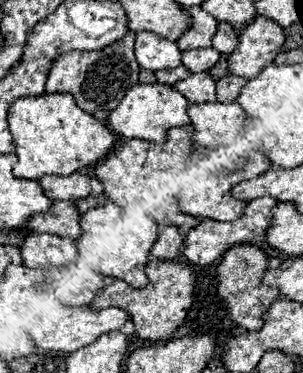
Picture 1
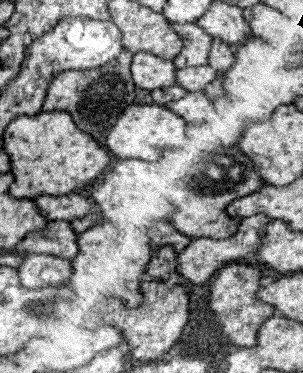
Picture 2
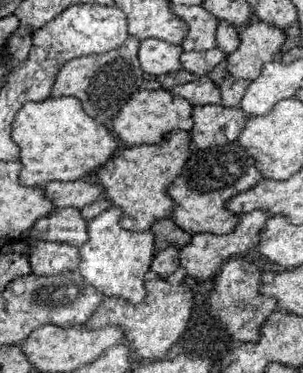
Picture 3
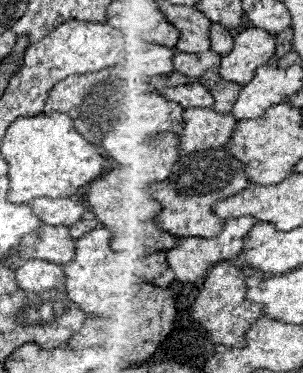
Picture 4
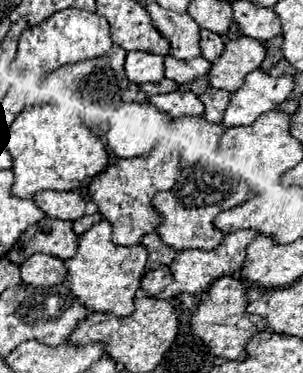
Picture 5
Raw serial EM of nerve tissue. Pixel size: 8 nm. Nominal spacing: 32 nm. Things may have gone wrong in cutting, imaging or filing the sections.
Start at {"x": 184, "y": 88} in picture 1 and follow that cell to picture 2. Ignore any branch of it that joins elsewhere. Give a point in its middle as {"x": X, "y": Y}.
{"x": 197, "y": 106}

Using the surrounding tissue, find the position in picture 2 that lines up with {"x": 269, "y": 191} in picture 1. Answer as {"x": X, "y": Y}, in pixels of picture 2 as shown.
{"x": 267, "y": 207}

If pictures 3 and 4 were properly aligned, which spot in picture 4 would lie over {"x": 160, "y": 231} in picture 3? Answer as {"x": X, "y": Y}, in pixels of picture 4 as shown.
{"x": 149, "y": 232}

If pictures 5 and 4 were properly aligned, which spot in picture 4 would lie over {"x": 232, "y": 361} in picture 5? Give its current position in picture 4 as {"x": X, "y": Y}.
{"x": 227, "y": 350}

